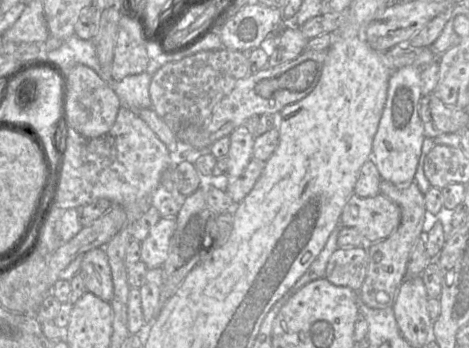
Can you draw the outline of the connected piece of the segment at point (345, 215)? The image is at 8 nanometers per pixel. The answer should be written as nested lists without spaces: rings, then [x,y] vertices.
[[[381,192],[367,198],[352,194],[340,216],[340,225],[356,228],[366,244],[387,238],[400,222],[400,207]]]

